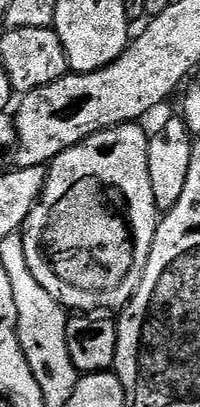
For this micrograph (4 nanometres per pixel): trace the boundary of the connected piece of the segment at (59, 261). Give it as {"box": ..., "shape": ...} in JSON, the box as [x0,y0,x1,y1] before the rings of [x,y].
{"box":[22,122,162,313],"shape":[[[139,122],[123,123],[117,127],[107,127],[105,131],[96,131],[89,139],[83,139],[78,145],[74,145],[70,149],[66,149],[62,153],[58,153],[58,157],[53,159],[47,168],[48,179],[44,182],[44,191],[40,195],[40,199],[34,205],[34,209],[30,213],[30,217],[24,223],[22,228],[22,238],[24,240],[24,252],[26,253],[26,265],[30,265],[30,273],[34,273],[34,281],[38,281],[38,285],[42,285],[42,289],[46,289],[46,293],[50,293],[50,297],[54,297],[60,302],[60,306],[72,313],[112,313],[117,309],[123,309],[128,306],[128,302],[134,297],[134,293],[138,289],[138,285],[142,285],[142,277],[146,273],[146,265],[150,261],[150,249],[154,245],[154,237],[156,236],[156,228],[162,218],[161,212],[156,205],[154,197],[154,189],[150,183],[150,169],[148,168],[148,137],[149,132],[140,128]]]}

